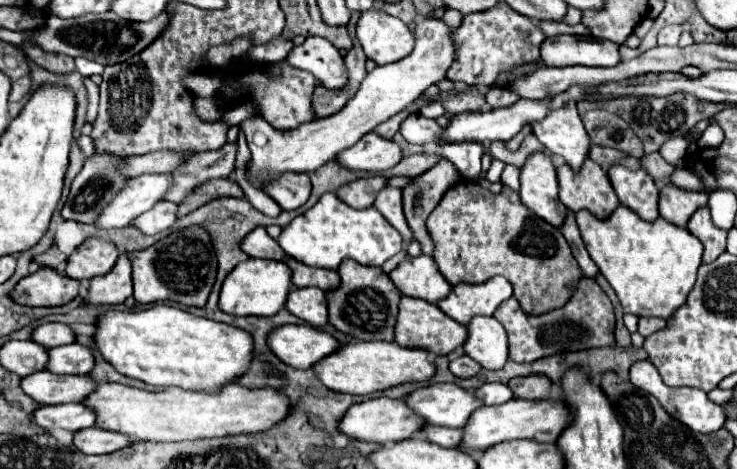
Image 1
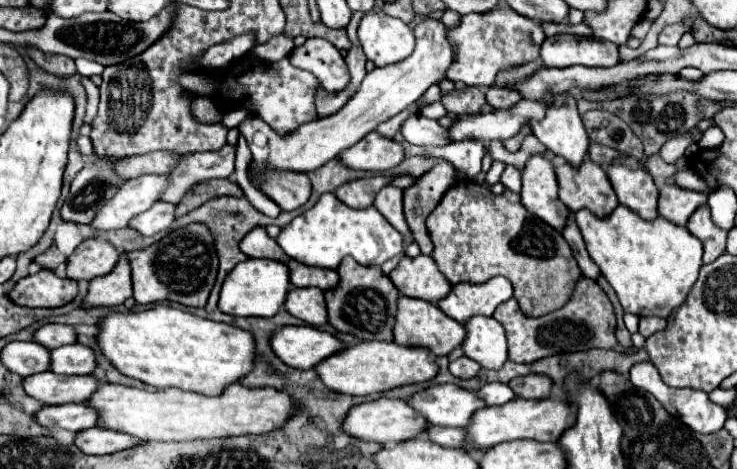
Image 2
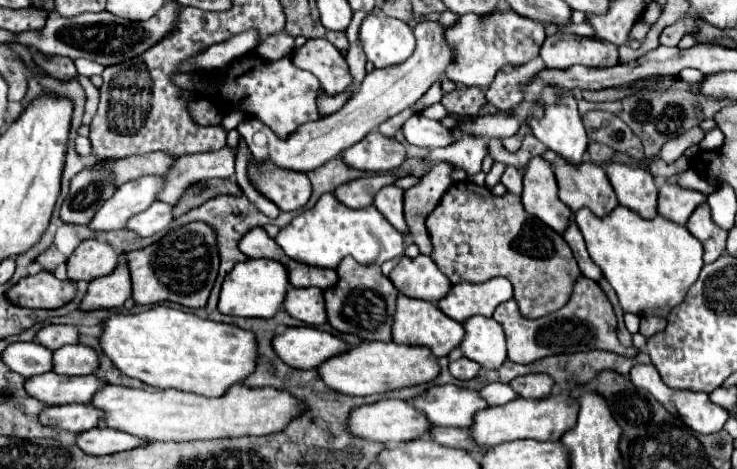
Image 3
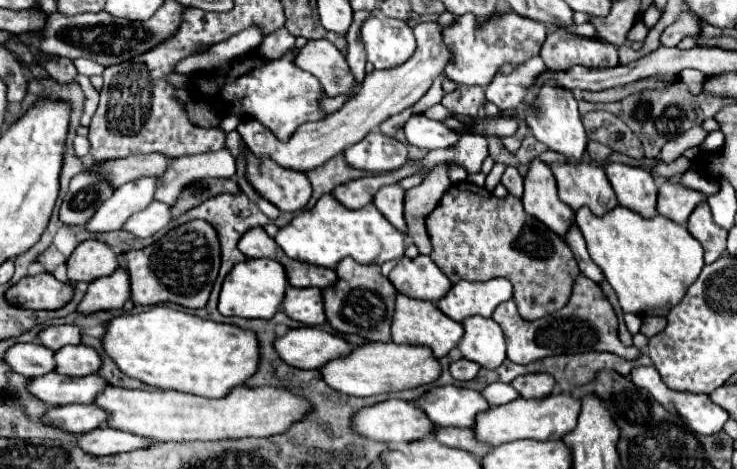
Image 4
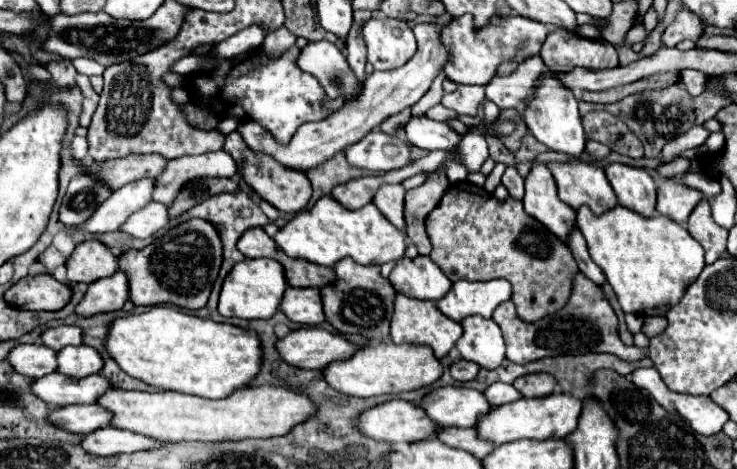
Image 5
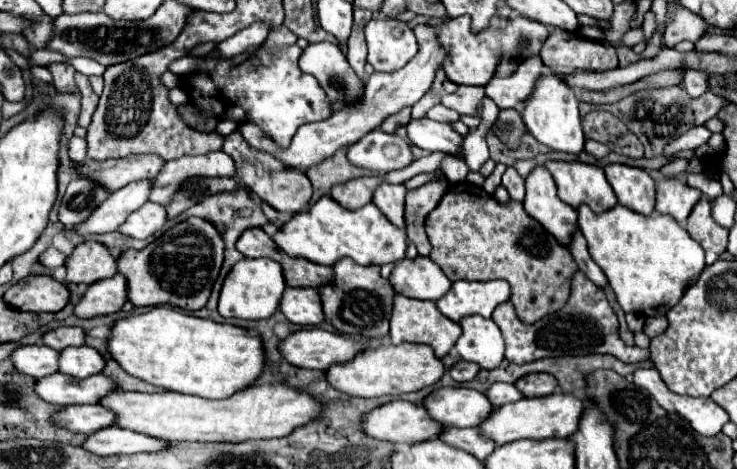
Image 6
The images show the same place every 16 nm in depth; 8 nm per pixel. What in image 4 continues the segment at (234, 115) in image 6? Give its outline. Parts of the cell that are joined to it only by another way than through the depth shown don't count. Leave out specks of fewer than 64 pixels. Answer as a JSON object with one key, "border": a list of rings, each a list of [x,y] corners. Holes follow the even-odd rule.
{"border":[[[296,46],[276,60],[270,60],[256,50],[250,50],[222,64],[218,70],[210,72],[210,76],[208,74],[200,76],[196,80],[192,96],[196,100],[208,102],[220,116],[238,114],[248,120],[258,120],[280,142],[288,142],[288,138],[296,132],[300,124],[310,120],[322,120],[326,116],[326,112],[320,108],[324,90],[316,80],[316,76],[300,70],[294,64],[296,56],[298,56]]]}

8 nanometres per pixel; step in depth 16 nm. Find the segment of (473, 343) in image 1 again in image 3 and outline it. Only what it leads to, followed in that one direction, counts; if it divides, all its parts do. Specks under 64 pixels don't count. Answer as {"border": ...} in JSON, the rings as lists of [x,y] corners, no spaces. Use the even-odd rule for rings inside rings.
{"border":[[[472,316],[464,320],[464,338],[460,342],[462,356],[478,362],[482,368],[496,370],[506,360],[506,336],[494,318]]]}

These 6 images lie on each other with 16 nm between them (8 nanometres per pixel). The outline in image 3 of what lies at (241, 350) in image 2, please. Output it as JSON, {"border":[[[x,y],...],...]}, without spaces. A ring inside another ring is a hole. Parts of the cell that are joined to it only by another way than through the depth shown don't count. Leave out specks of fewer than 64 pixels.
{"border":[[[156,304],[156,308],[140,314],[112,314],[104,322],[100,346],[104,354],[118,366],[118,370],[130,378],[138,378],[154,388],[176,388],[212,398],[224,396],[234,384],[242,384],[252,374],[252,368],[256,368],[258,356],[254,332],[230,324],[204,320],[178,308],[170,308],[166,304]]]}

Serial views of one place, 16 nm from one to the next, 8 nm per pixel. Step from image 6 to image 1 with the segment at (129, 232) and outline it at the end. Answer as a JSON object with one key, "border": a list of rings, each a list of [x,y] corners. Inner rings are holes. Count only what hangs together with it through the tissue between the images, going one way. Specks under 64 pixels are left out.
{"border":[[[160,200],[154,208],[136,216],[136,220],[132,220],[130,226],[134,226],[136,230],[140,230],[146,236],[158,234],[176,222],[176,208],[178,208],[178,204]]]}

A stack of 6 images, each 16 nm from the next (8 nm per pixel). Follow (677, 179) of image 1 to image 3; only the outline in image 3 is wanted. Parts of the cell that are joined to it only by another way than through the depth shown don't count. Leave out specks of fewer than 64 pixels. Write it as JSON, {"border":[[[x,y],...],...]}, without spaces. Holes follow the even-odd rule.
{"border":[[[686,170],[682,174],[678,174],[678,184],[684,186],[684,188],[692,188],[692,190],[698,190],[698,192],[704,192],[706,196],[714,194],[718,190],[716,184],[708,184],[708,180],[704,180],[704,176],[700,176],[696,170]]]}

